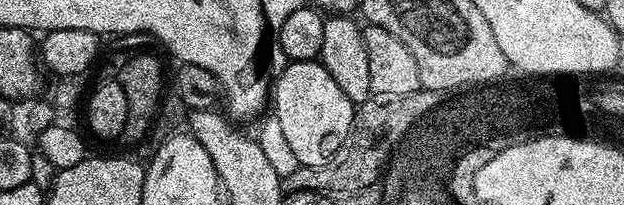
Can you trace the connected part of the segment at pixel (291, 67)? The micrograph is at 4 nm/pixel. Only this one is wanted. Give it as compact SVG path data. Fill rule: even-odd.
M318 60L288 61L276 78L279 79L273 82L273 117L281 120L281 128L300 166L324 166L331 162L337 155L339 142L347 135L347 122L351 122L351 110L356 103L341 92L333 76L329 76Z

